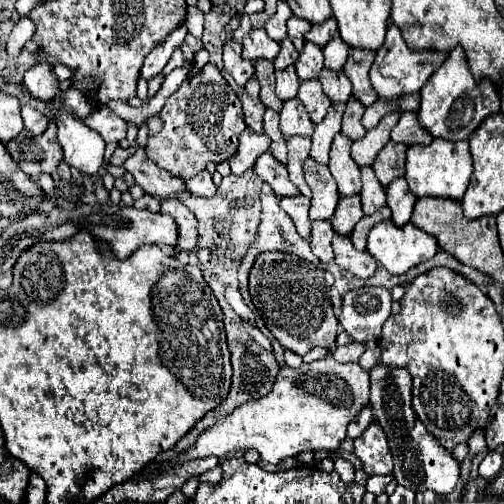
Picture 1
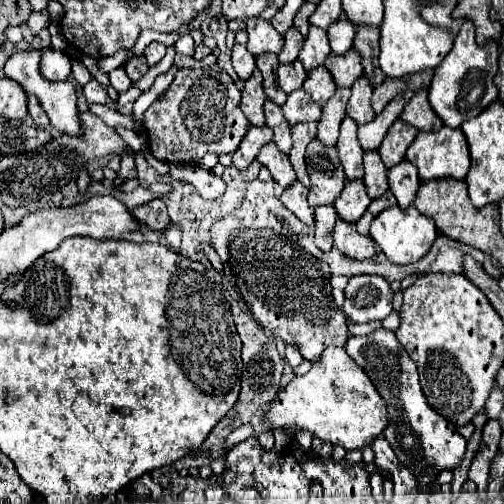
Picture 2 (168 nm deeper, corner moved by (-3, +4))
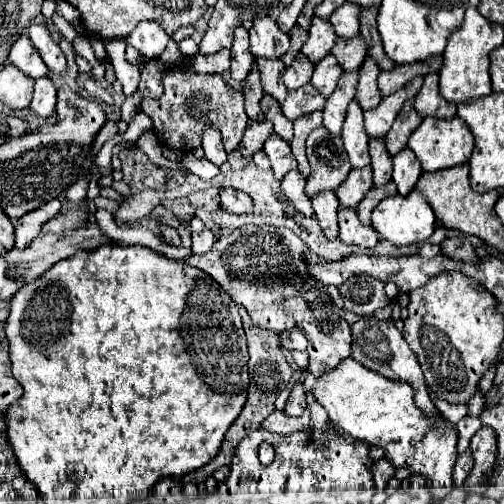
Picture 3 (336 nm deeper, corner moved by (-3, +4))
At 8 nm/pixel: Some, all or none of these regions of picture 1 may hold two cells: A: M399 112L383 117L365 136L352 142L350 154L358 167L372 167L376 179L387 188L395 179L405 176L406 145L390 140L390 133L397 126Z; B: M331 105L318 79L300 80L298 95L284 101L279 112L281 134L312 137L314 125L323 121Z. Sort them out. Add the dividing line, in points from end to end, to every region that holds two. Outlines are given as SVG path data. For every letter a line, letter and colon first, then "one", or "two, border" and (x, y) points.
A: two, border (390, 140), (378, 153), (369, 165)
B: two, border (296, 97), (306, 111), (314, 124)

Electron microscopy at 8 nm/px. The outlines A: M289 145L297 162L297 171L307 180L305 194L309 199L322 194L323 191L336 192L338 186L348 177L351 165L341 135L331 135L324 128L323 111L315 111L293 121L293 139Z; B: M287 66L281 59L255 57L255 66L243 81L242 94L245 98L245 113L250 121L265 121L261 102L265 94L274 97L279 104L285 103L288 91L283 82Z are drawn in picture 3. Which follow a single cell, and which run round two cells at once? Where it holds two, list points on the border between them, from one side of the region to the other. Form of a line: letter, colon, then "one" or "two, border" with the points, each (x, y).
A: two, border (322, 126), (316, 127), (305, 139), (304, 152), (310, 168), (307, 180)
B: two, border (256, 65), (260, 75), (261, 87), (265, 93)

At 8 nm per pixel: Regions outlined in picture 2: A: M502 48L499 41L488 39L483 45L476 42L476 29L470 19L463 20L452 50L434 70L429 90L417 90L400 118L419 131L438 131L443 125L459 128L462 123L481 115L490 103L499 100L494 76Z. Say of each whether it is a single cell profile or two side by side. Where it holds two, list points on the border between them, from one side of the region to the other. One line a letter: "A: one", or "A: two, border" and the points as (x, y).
A: two, border (429, 90), (427, 93), (428, 102), (432, 111), (444, 124)

